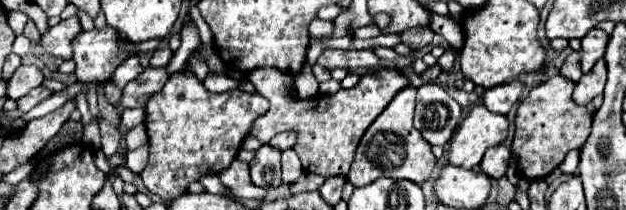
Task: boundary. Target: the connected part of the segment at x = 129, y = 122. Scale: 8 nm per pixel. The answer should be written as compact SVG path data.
M143 108L129 109L129 113L120 116L121 132L125 135L133 127L145 122L146 112Z

